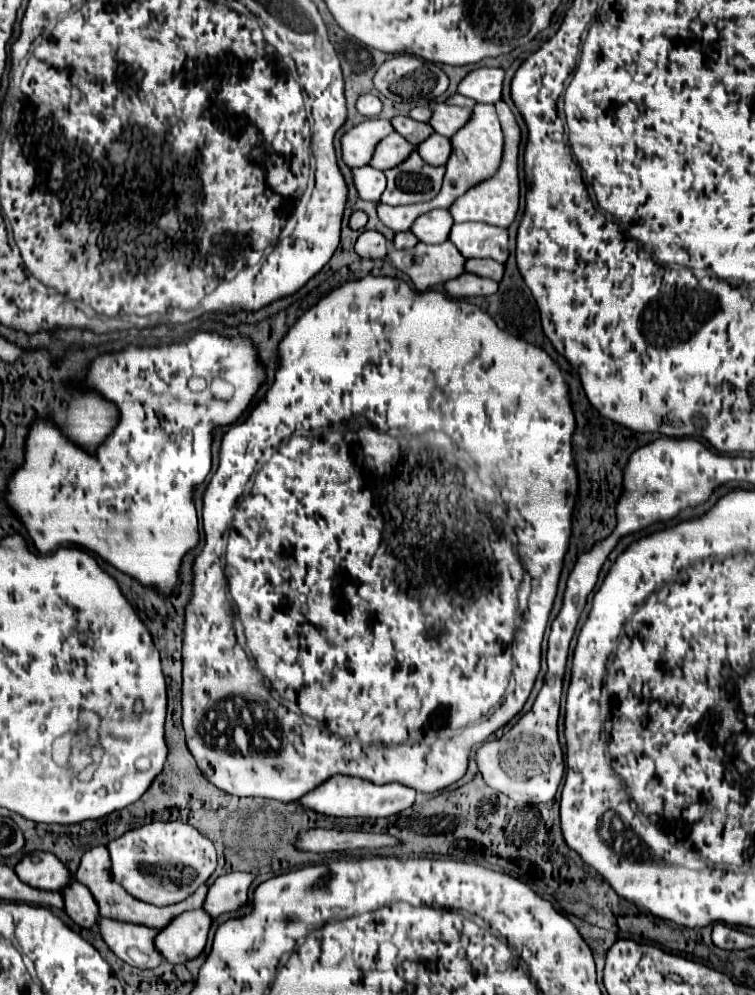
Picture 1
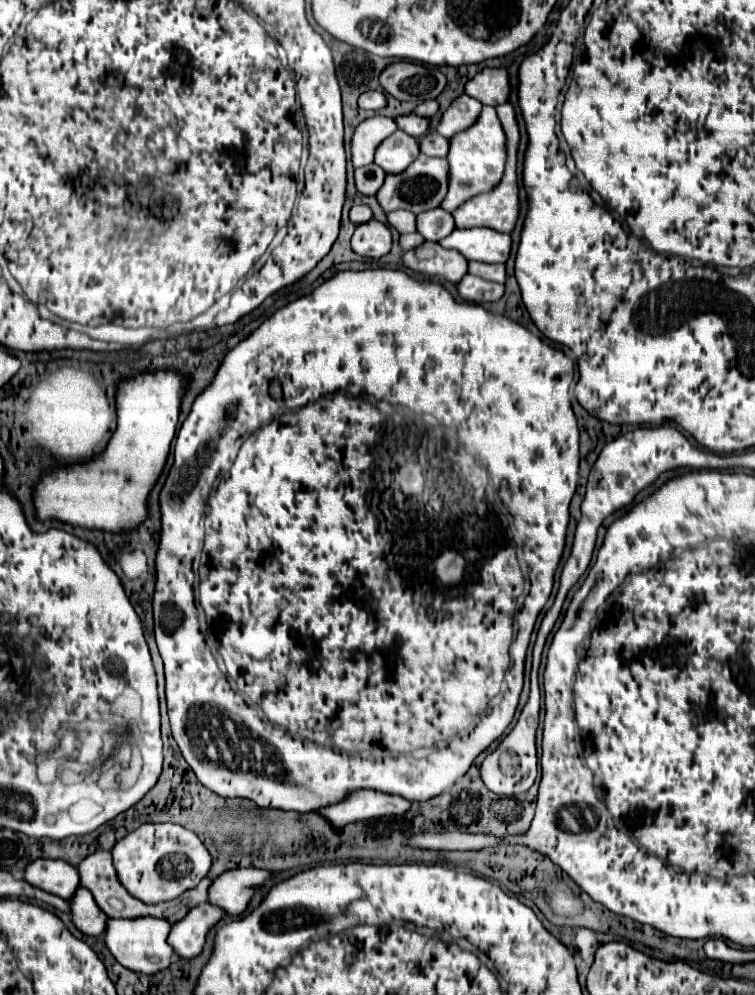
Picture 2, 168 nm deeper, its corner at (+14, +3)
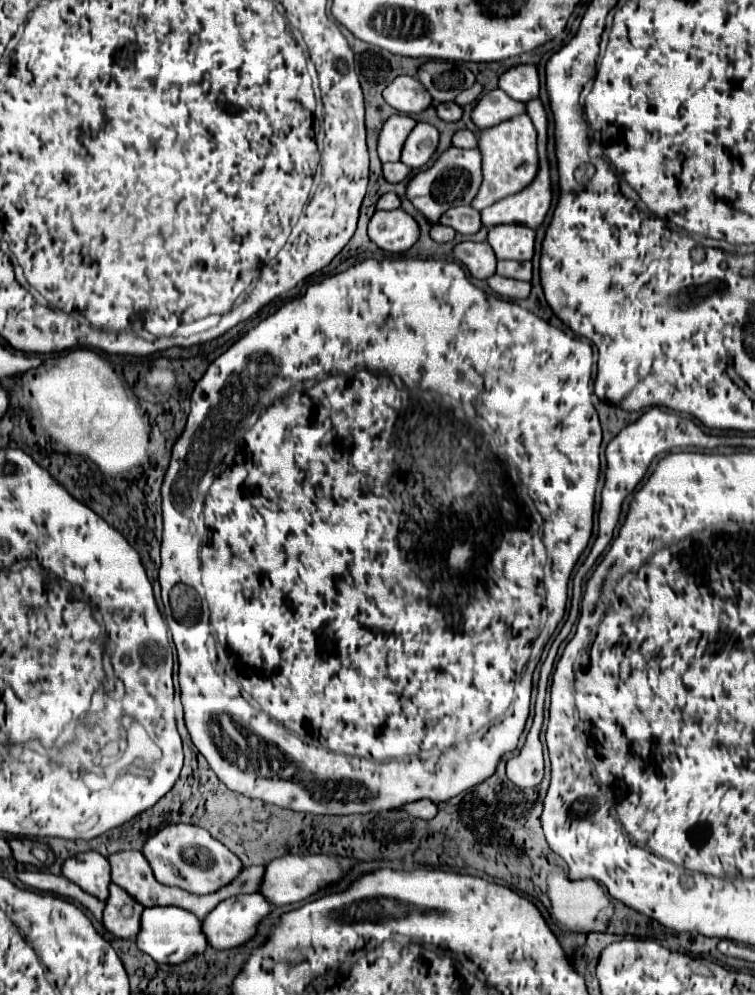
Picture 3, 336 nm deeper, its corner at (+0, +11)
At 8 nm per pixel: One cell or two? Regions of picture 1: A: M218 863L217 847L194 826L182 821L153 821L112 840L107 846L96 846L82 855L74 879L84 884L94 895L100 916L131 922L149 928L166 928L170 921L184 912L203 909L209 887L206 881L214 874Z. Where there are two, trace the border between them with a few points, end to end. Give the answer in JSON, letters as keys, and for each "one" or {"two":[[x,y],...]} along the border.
{"A":{"two":[[107,846],[112,876],[137,899],[153,905],[169,905],[204,885]]}}

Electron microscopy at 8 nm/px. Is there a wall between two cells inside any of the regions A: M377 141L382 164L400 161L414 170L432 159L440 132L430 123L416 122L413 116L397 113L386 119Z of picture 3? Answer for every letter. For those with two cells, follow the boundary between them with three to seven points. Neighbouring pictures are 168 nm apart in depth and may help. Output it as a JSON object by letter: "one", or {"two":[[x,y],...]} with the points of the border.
{"A":{"two":[[417,122],[405,139],[400,160]]}}

